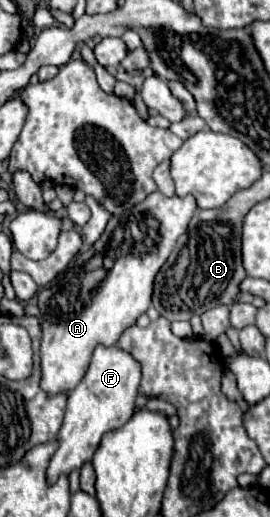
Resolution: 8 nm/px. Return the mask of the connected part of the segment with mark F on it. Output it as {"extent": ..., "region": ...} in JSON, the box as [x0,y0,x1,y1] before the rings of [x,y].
{"extent":[48,345,140,483],"region":[[[98,345],[92,357],[92,363],[82,377],[82,381],[76,385],[76,389],[68,395],[68,407],[64,425],[58,431],[60,447],[52,455],[50,467],[48,467],[48,483],[54,483],[62,473],[70,473],[72,469],[80,469],[86,461],[92,459],[94,451],[100,445],[100,439],[106,431],[120,429],[134,413],[134,403],[138,397],[140,387],[140,363],[120,347],[112,345]]]}

